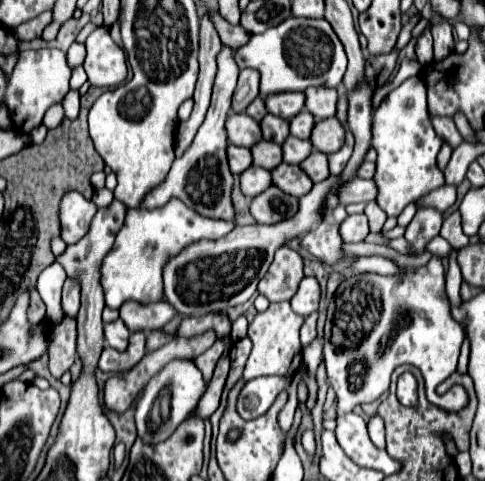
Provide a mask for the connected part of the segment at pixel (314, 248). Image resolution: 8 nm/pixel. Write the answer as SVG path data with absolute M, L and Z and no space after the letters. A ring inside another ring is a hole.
M326 219L318 227L314 227L308 235L304 235L302 247L308 249L314 257L318 257L320 261L324 261L328 265L334 265L336 261L346 257L342 251L342 239L338 233L338 223L330 221L330 219Z

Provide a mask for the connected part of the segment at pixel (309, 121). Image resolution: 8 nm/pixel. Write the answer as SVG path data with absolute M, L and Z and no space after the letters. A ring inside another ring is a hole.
M300 111L296 117L290 119L290 135L298 139L308 139L314 125L314 117L308 111Z

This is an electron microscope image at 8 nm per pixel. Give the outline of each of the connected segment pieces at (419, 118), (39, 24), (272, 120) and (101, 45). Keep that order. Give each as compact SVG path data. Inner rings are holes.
M420 77L406 79L382 99L372 117L372 147L378 153L374 173L378 189L376 203L388 217L398 217L410 201L418 201L444 185L444 175L436 167L436 155L442 141L432 131L426 107L426 85Z
M46 11L46 13L40 13L38 17L34 17L34 19L26 21L26 23L22 23L20 27L16 27L16 29L14 29L14 35L16 35L18 39L22 39L22 41L32 41L32 39L40 37L42 31L44 31L44 27L50 25L50 23L52 23L52 13Z
M270 113L260 121L260 129L266 141L274 141L278 145L282 145L284 139L288 137L288 121Z
M98 27L88 35L86 51L84 69L92 85L116 87L126 79L126 55L112 41L106 27Z

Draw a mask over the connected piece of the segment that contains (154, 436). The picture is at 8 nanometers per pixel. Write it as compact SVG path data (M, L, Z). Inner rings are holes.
M172 359L172 363L164 365L160 373L150 377L150 381L144 387L144 393L136 407L136 427L138 435L150 443L156 445L170 437L174 429L188 417L188 413L198 405L200 397L206 393L208 383L202 379L200 369L196 367L194 359Z

